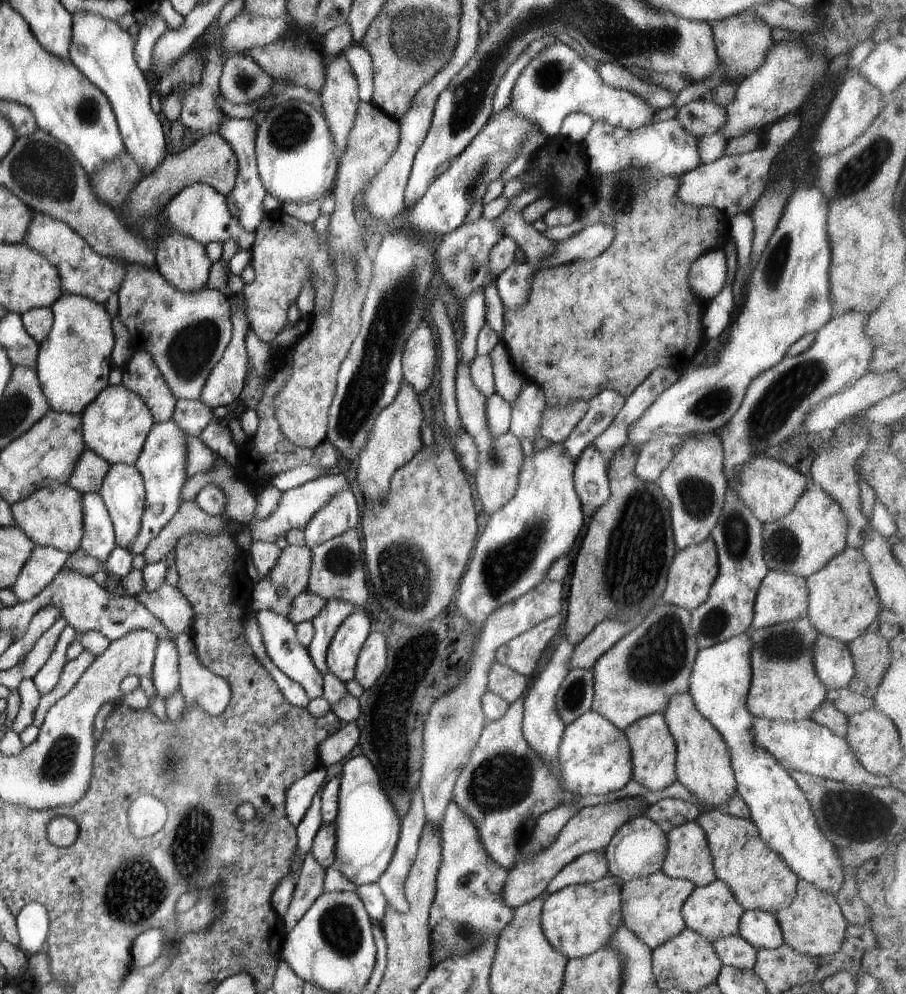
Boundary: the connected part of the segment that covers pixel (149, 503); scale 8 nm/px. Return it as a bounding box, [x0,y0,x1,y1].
[129,419,188,557]

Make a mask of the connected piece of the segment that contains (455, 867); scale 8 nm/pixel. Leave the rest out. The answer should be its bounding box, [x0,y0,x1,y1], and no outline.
[429,801,514,955]

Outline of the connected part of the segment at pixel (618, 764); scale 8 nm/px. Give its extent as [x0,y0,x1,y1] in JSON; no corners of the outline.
[559,710,633,795]

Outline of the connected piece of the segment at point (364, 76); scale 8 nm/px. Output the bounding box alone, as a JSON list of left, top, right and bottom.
[344,45,373,102]

